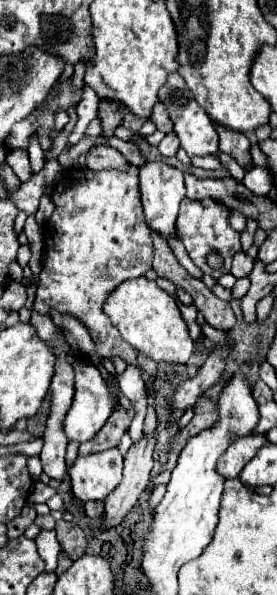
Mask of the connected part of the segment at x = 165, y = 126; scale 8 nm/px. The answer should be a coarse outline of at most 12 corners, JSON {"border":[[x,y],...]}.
{"border":[[163,104],[153,106],[149,120],[157,130],[173,132],[171,120]]}

